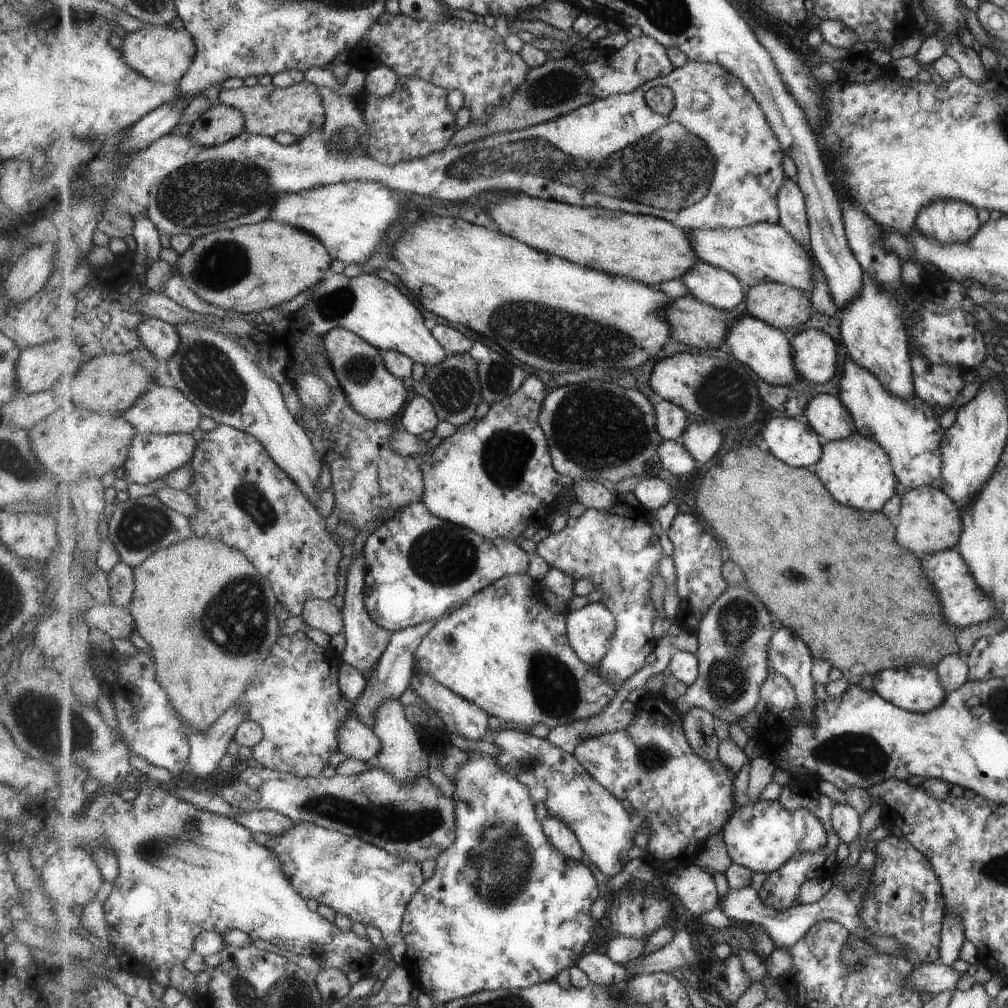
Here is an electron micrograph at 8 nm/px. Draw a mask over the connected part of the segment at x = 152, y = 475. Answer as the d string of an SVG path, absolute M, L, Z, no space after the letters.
M137 433L133 437L128 459L122 467L114 471L115 477L123 479L127 484L151 484L157 479L165 479L170 472L192 462L196 446L196 440L190 433Z

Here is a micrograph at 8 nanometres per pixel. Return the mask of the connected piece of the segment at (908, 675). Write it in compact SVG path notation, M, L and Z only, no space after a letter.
M924 665L876 672L872 691L897 708L914 713L930 711L940 705L947 694L941 688L935 667Z

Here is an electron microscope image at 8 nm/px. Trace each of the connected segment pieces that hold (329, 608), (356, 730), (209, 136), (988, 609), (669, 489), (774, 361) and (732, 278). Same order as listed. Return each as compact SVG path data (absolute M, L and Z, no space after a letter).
M309 599L303 606L303 622L329 636L344 630L343 614L333 600Z
M356 710L339 729L338 741L338 750L346 757L362 760L364 763L377 756L382 745L373 727L361 722Z
M219 102L192 124L188 134L197 144L208 147L235 139L246 130L246 118L241 109Z
M952 549L935 551L924 555L921 564L925 564L925 572L933 576L933 584L937 584L937 592L941 592L941 604L945 604L943 612L949 616L949 624L961 630L996 614L996 604L977 586L960 553Z
M659 476L643 478L633 491L636 504L648 512L656 512L667 504L674 495L674 488Z
M749 313L735 317L724 343L730 348L734 359L750 366L757 375L764 378L769 384L788 385L797 377L801 378L801 374L794 363L792 341L785 334L785 330L777 328L775 325L758 319Z
M701 260L679 279L686 285L689 294L726 311L736 311L746 300L749 290L732 272Z

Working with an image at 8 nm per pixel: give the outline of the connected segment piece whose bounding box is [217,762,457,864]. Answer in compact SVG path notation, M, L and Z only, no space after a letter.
M251 762L238 774L235 781L219 789L217 795L220 794L234 810L270 810L288 816L296 823L307 821L347 836L361 835L361 840L375 843L389 854L417 864L425 860L437 862L439 856L454 846L457 838L456 802L453 798L443 796L427 777L420 777L413 783L404 785L390 772L375 767L358 775L323 778L300 777Z

